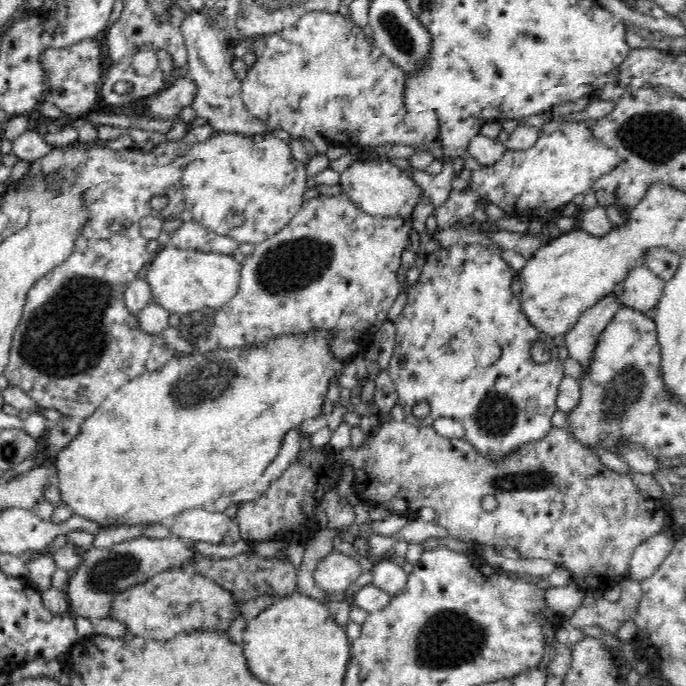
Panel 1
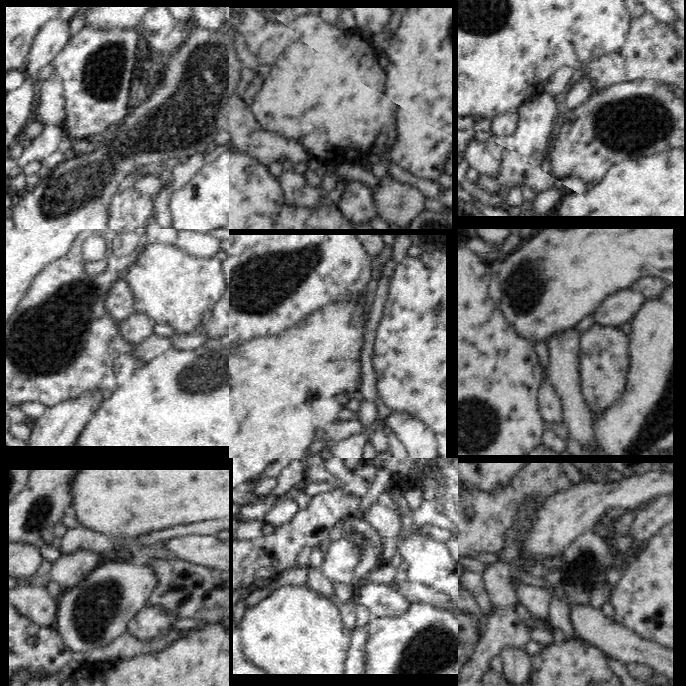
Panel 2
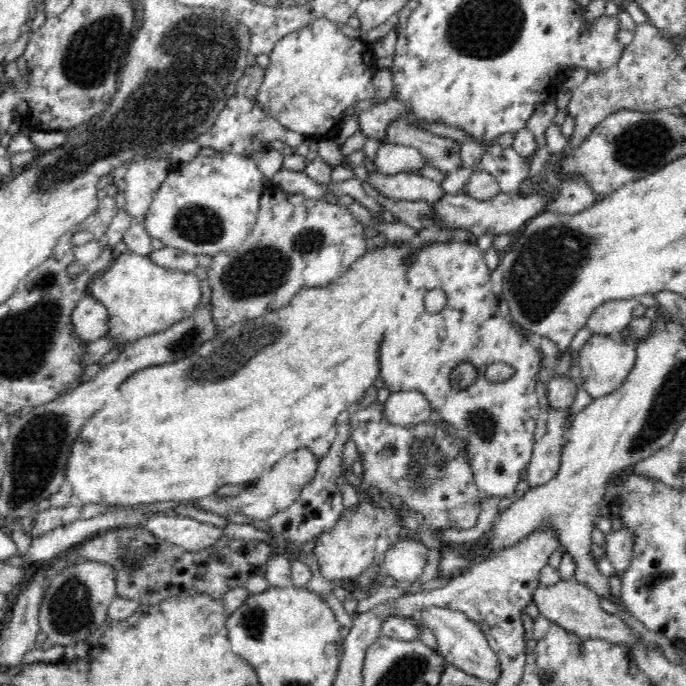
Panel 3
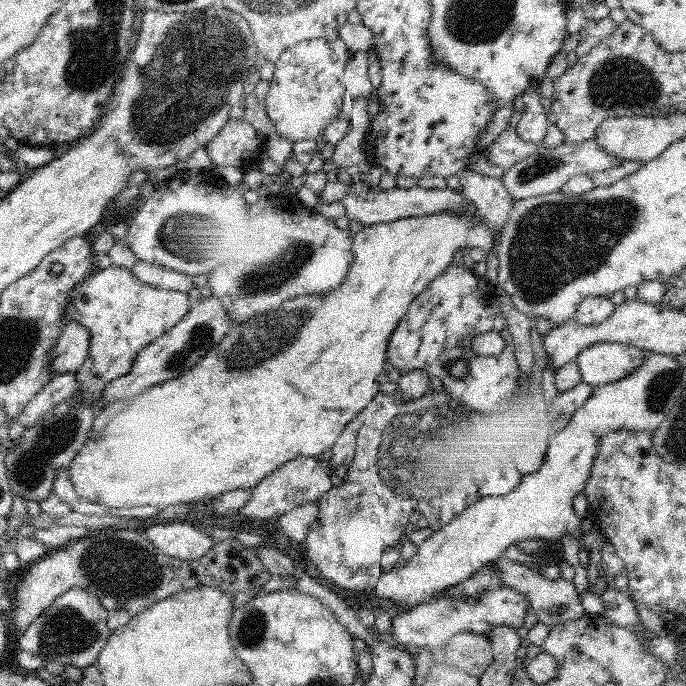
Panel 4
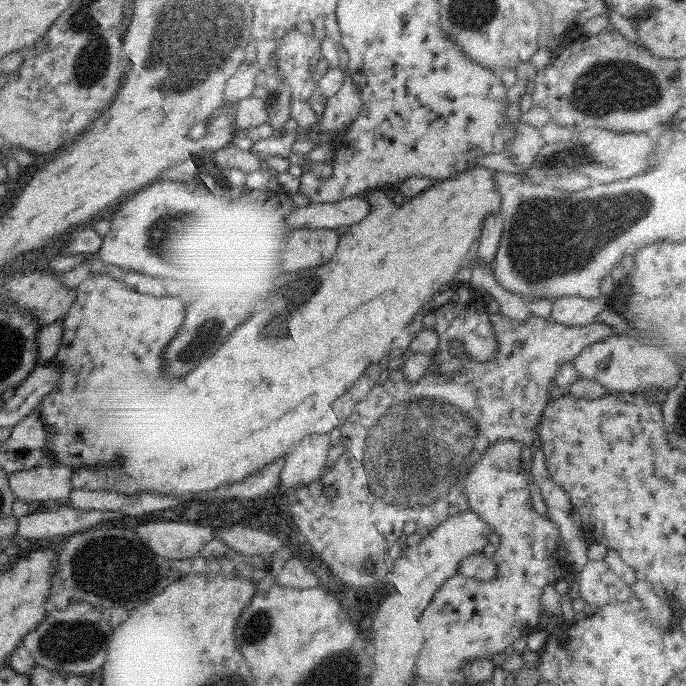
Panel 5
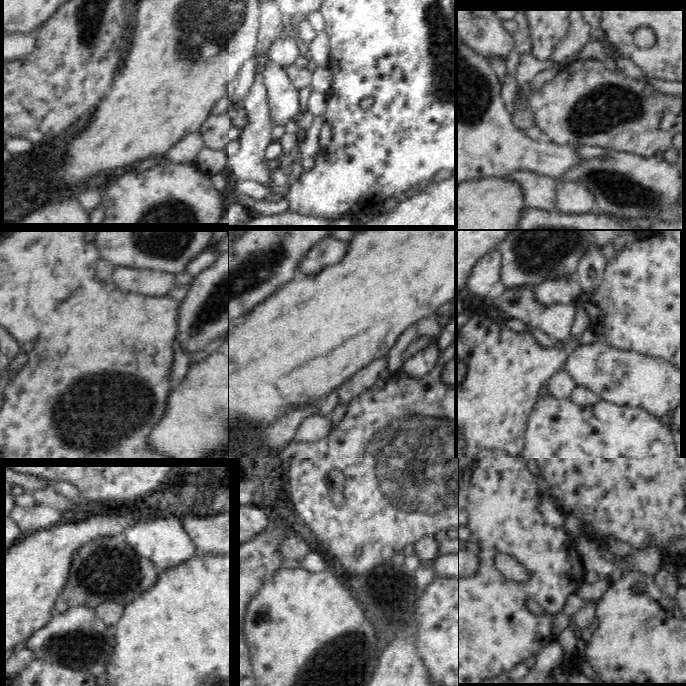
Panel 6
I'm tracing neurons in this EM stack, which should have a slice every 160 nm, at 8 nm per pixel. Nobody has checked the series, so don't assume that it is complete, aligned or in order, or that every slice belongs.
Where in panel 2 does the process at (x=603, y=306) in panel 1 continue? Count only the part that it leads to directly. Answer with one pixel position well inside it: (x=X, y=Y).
(x=563, y=372)

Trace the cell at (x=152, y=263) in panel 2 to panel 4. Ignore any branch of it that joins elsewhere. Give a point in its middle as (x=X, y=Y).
(x=125, y=317)

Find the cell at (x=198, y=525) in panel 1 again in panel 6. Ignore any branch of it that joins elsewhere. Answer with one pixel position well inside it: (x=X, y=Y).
(x=165, y=542)

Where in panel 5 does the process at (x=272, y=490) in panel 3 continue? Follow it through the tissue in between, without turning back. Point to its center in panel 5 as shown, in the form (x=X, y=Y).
(x=304, y=464)

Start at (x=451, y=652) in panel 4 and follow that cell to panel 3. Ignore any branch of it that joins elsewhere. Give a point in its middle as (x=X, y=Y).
(x=463, y=643)

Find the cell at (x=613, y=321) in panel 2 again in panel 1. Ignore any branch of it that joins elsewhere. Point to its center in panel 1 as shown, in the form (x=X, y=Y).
(x=643, y=288)

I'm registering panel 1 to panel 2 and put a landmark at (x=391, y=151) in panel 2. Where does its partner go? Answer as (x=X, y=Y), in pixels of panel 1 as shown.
(x=402, y=134)

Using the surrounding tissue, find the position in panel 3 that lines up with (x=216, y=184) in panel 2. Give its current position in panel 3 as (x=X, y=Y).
(x=203, y=172)

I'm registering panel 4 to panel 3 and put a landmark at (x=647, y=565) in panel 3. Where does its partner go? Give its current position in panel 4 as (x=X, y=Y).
(x=646, y=555)

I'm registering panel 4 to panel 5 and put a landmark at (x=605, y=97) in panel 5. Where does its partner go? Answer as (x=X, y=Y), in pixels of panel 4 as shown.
(x=609, y=96)

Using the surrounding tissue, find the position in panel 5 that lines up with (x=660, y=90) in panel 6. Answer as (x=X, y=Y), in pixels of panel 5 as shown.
(x=660, y=71)

